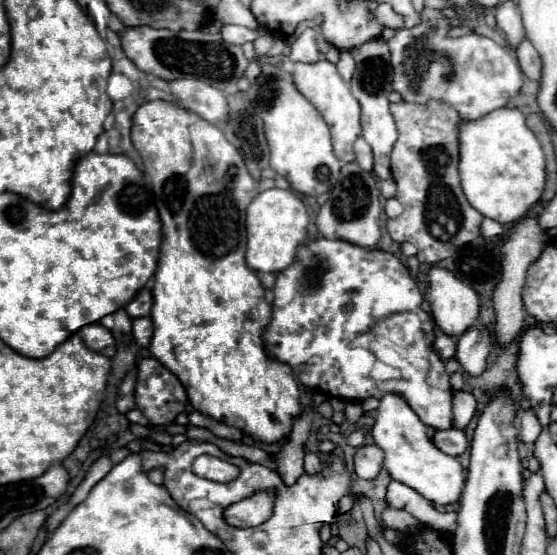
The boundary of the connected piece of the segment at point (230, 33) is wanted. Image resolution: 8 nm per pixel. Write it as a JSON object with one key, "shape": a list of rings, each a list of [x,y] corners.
{"shape":[[[224,25],[222,27],[222,37],[224,41],[230,41],[234,45],[242,45],[246,41],[256,41],[262,35],[262,27],[258,29],[248,29],[248,27],[238,27],[238,25]]]}

